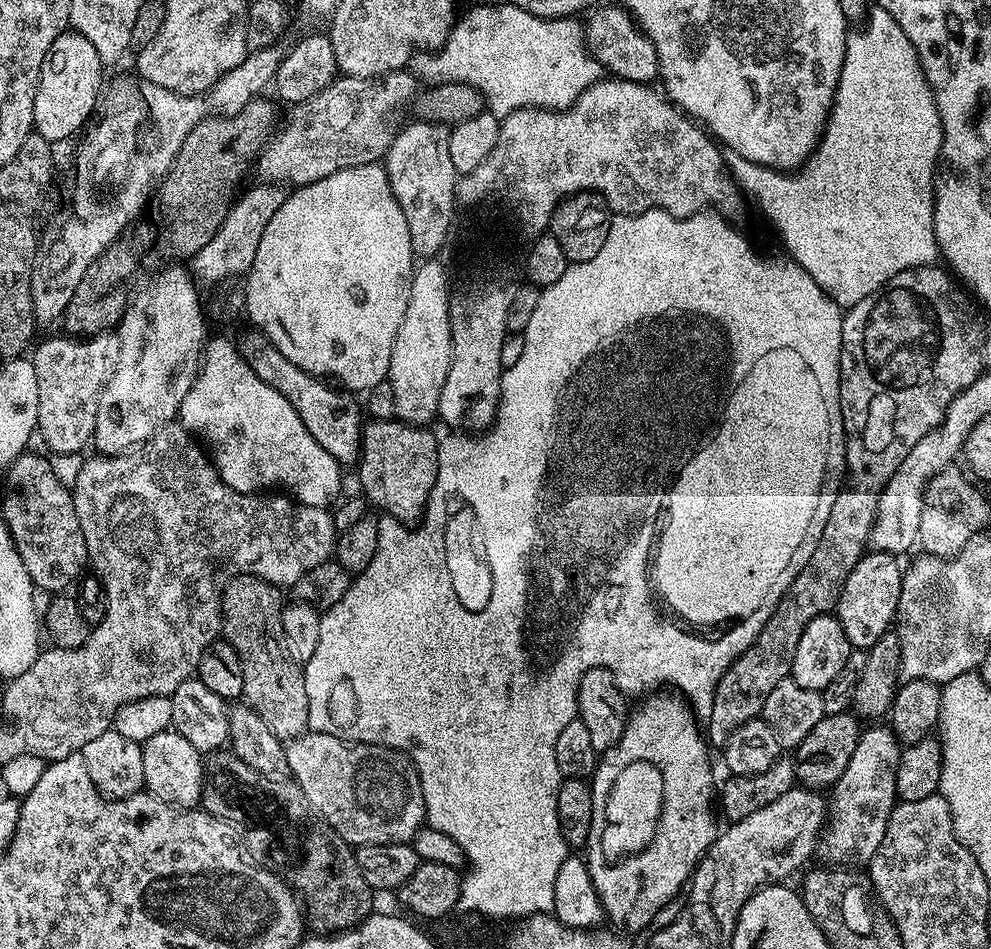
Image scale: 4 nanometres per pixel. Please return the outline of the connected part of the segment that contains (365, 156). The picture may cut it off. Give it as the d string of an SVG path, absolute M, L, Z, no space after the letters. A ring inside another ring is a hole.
M401 70L387 72L385 76L358 78L357 76L341 75L327 84L314 98L304 104L293 104L287 110L288 117L284 125L275 129L274 135L260 149L254 160L256 172L265 185L299 186L313 184L338 170L346 170L354 166L366 166L383 161L388 155L394 138L406 123L404 115L408 107L413 107L417 99L418 81L411 71Z

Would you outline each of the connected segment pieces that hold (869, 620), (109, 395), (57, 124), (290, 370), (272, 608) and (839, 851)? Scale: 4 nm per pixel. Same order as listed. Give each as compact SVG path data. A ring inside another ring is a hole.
M865 551L854 570L850 570L846 586L842 586L834 615L840 621L842 630L846 630L846 638L853 648L872 648L874 642L878 642L878 638L893 627L902 590L902 564L896 560L899 559L890 552Z
M189 273L164 276L160 296L149 304L129 303L118 325L118 341L126 350L116 361L98 402L92 444L104 458L123 456L145 444L159 430L177 419L182 398L190 390L200 367L206 343L206 312L196 301Z
M69 30L60 35L50 46L42 62L34 94L33 129L42 138L53 142L68 140L72 135L75 137L93 119L97 111L102 85L106 80L104 72L106 68L98 58L98 50L94 50L94 46L86 42L80 32Z
M251 331L242 333L240 340L238 339L240 357L244 359L246 366L250 366L250 370L254 370L254 374L258 374L258 378L262 378L262 382L266 382L266 386L278 390L278 394L282 394L282 398L286 398L286 402L290 402L290 406L294 406L298 418L302 418L302 426L306 426L306 430L310 430L314 442L318 442L318 446L322 446L322 450L326 450L326 454L333 456L342 466L355 465L360 458L361 405L359 408L351 400L351 398L353 399L351 395L327 388L324 385L327 383L323 379L311 376L306 370L294 366L294 362L290 362L290 358L286 358L286 354L282 354L282 350L275 348L264 337L263 332Z
M233 576L224 588L224 598L220 601L222 617L222 636L240 656L242 662L243 699L247 707L253 708L266 726L282 742L296 739L309 731L308 715L310 702L306 698L306 682L301 664L290 658L290 650L286 650L286 634L282 634L282 610L286 603L281 589L277 585L266 582L257 576Z
M868 726L861 731L850 763L846 770L842 770L842 778L838 778L830 792L833 802L830 802L826 844L828 840L828 852L836 862L843 861L840 860L843 856L863 862L871 861L878 845L882 843L882 834L886 834L886 822L890 822L890 814L898 803L896 775L902 745L891 727L876 727L880 726Z

